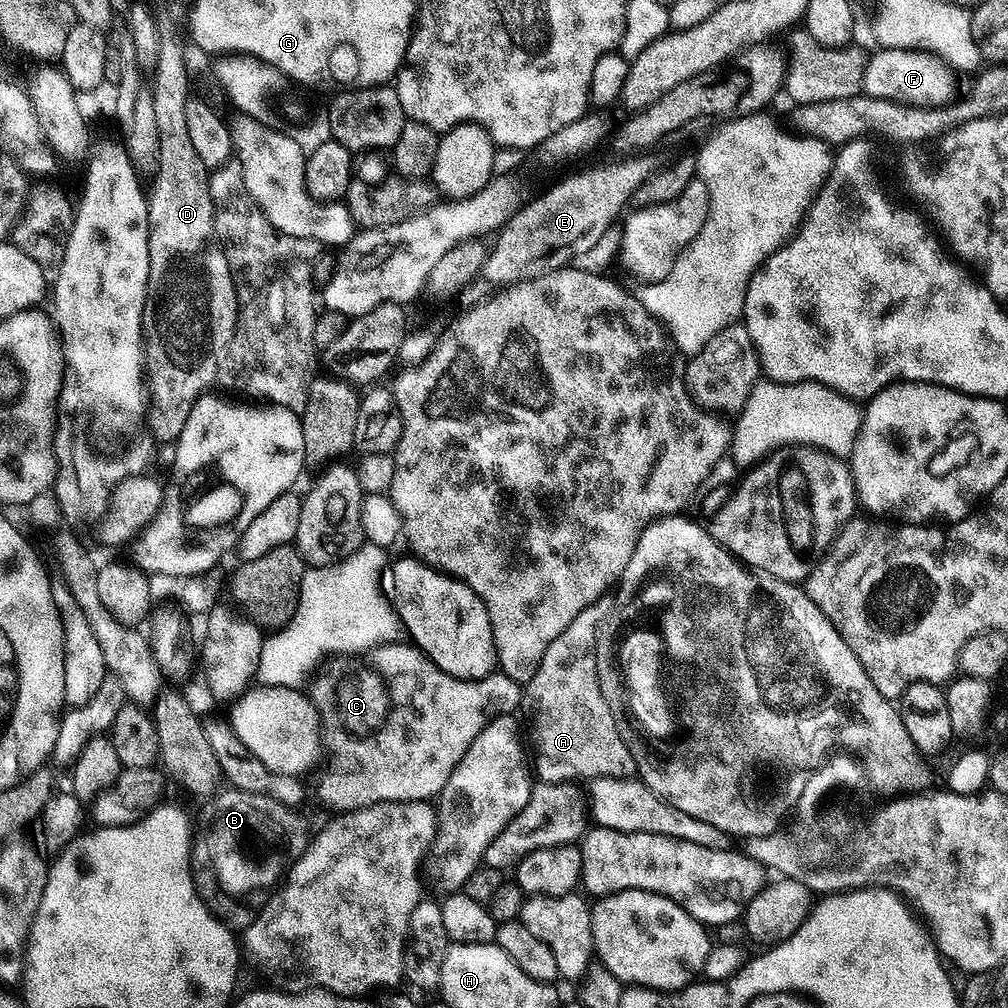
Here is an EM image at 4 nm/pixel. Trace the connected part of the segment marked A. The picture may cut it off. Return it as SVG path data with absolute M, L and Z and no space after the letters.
M593 606L582 610L582 614L578 614L578 618L574 618L574 622L570 622L570 626L566 626L566 630L562 630L562 634L558 634L558 638L554 638L554 642L550 642L550 646L546 646L546 654L542 654L542 662L538 666L538 670L534 670L534 678L530 678L528 684L522 688L522 712L528 715L528 724L526 720L526 736L532 739L532 748L530 744L530 752L534 757L534 772L543 783L546 784L567 784L571 785L572 780L584 780L583 782L591 782L598 778L616 778L618 780L626 780L637 775L636 759L632 757L632 750L627 739L620 737L622 732L621 725L614 722L614 709L606 706L606 698L602 698L602 690L598 690L598 670L596 669L596 639L598 638L598 630L600 623L606 619L606 612L603 607Z

